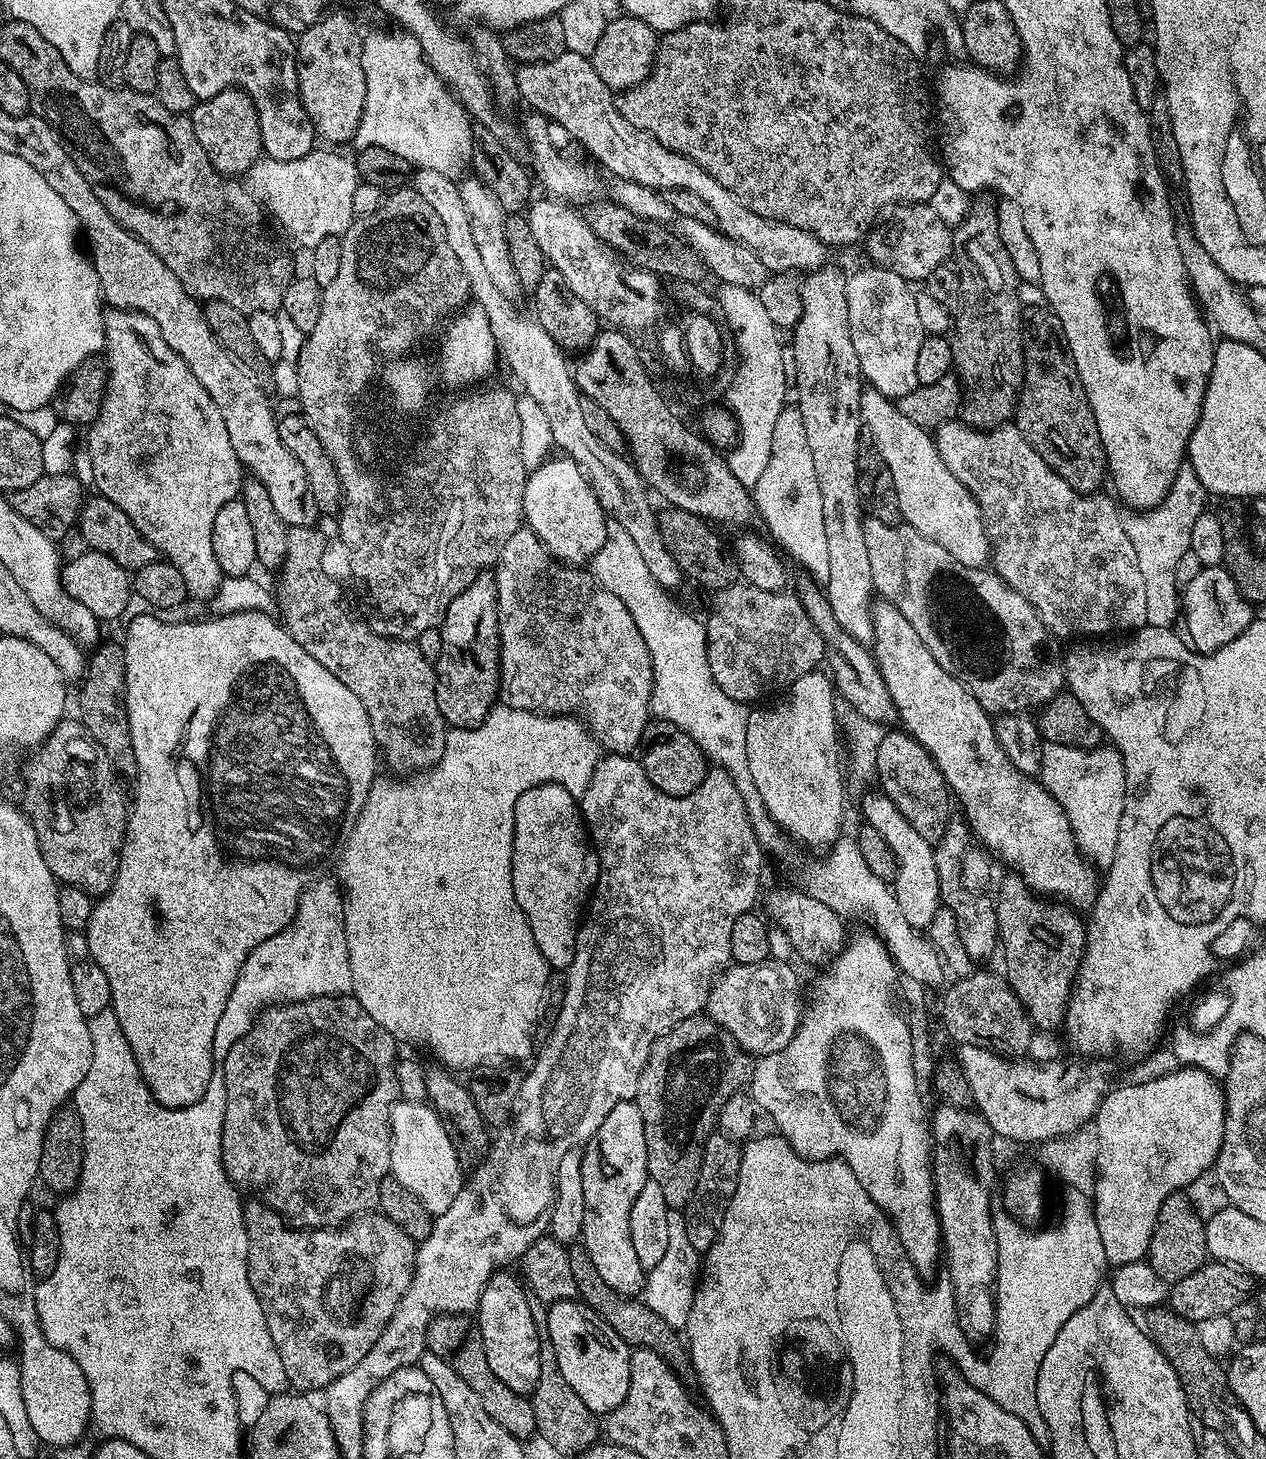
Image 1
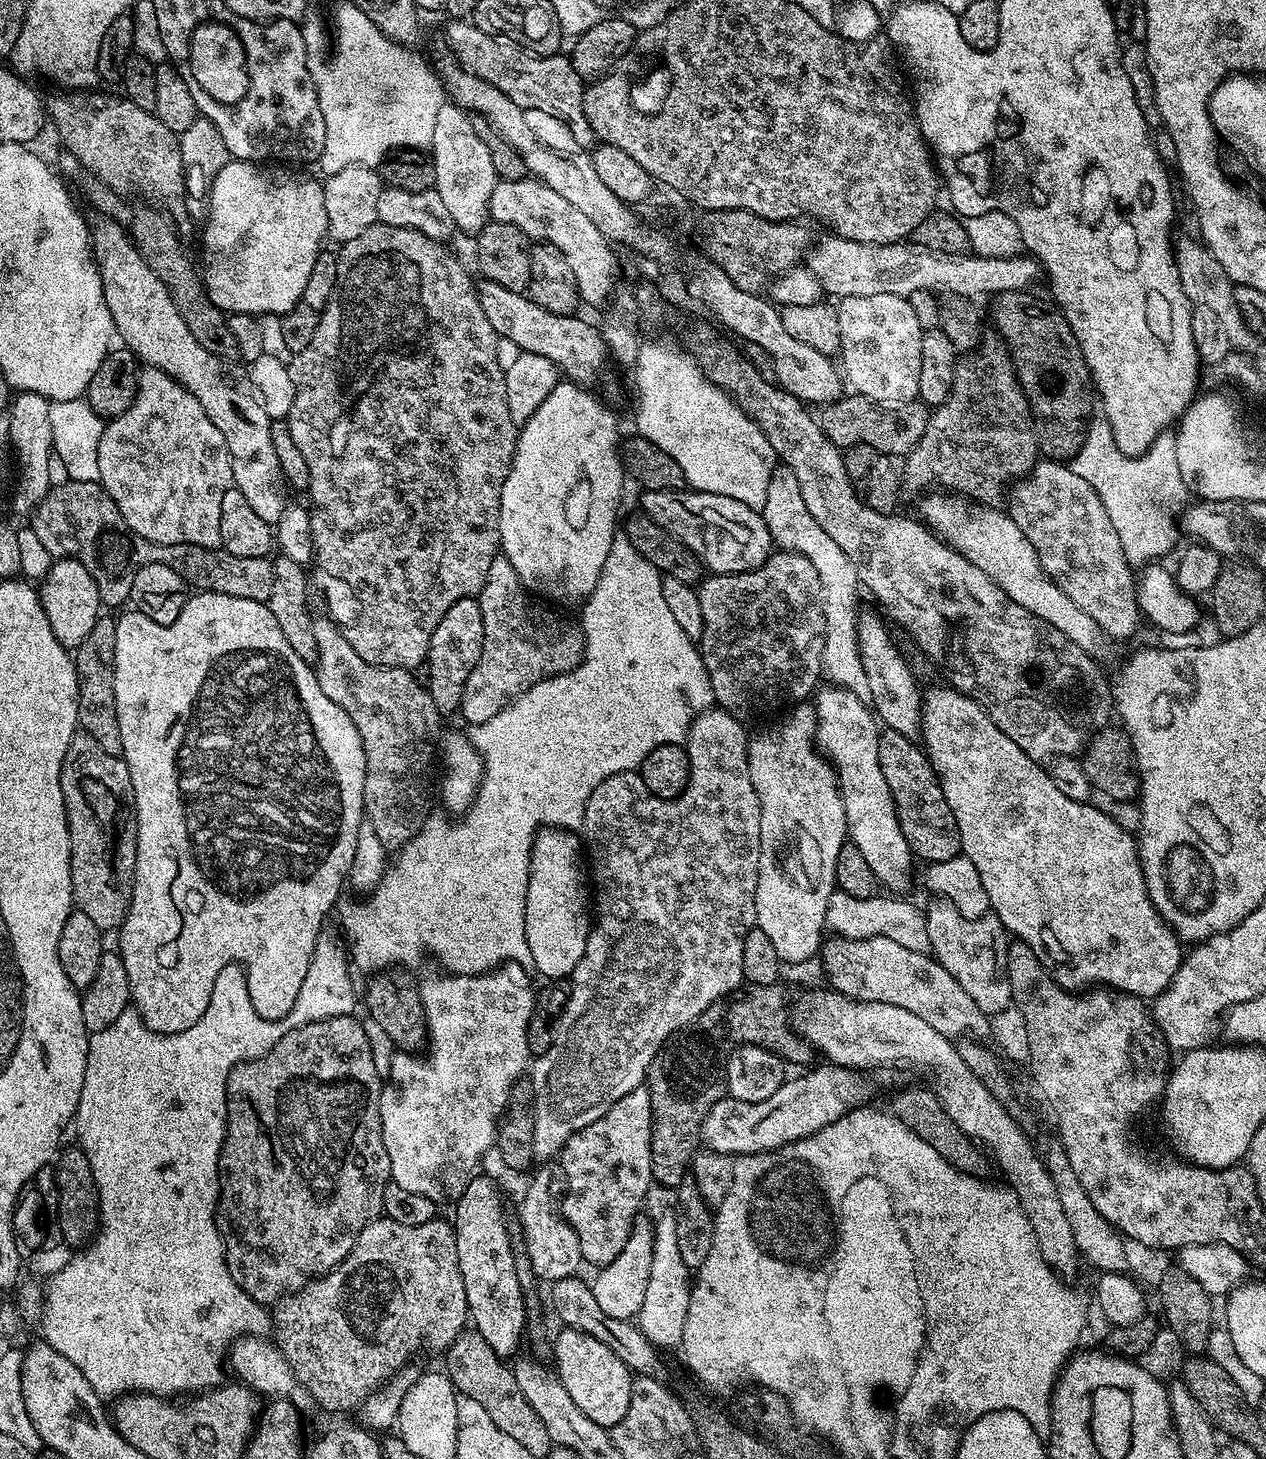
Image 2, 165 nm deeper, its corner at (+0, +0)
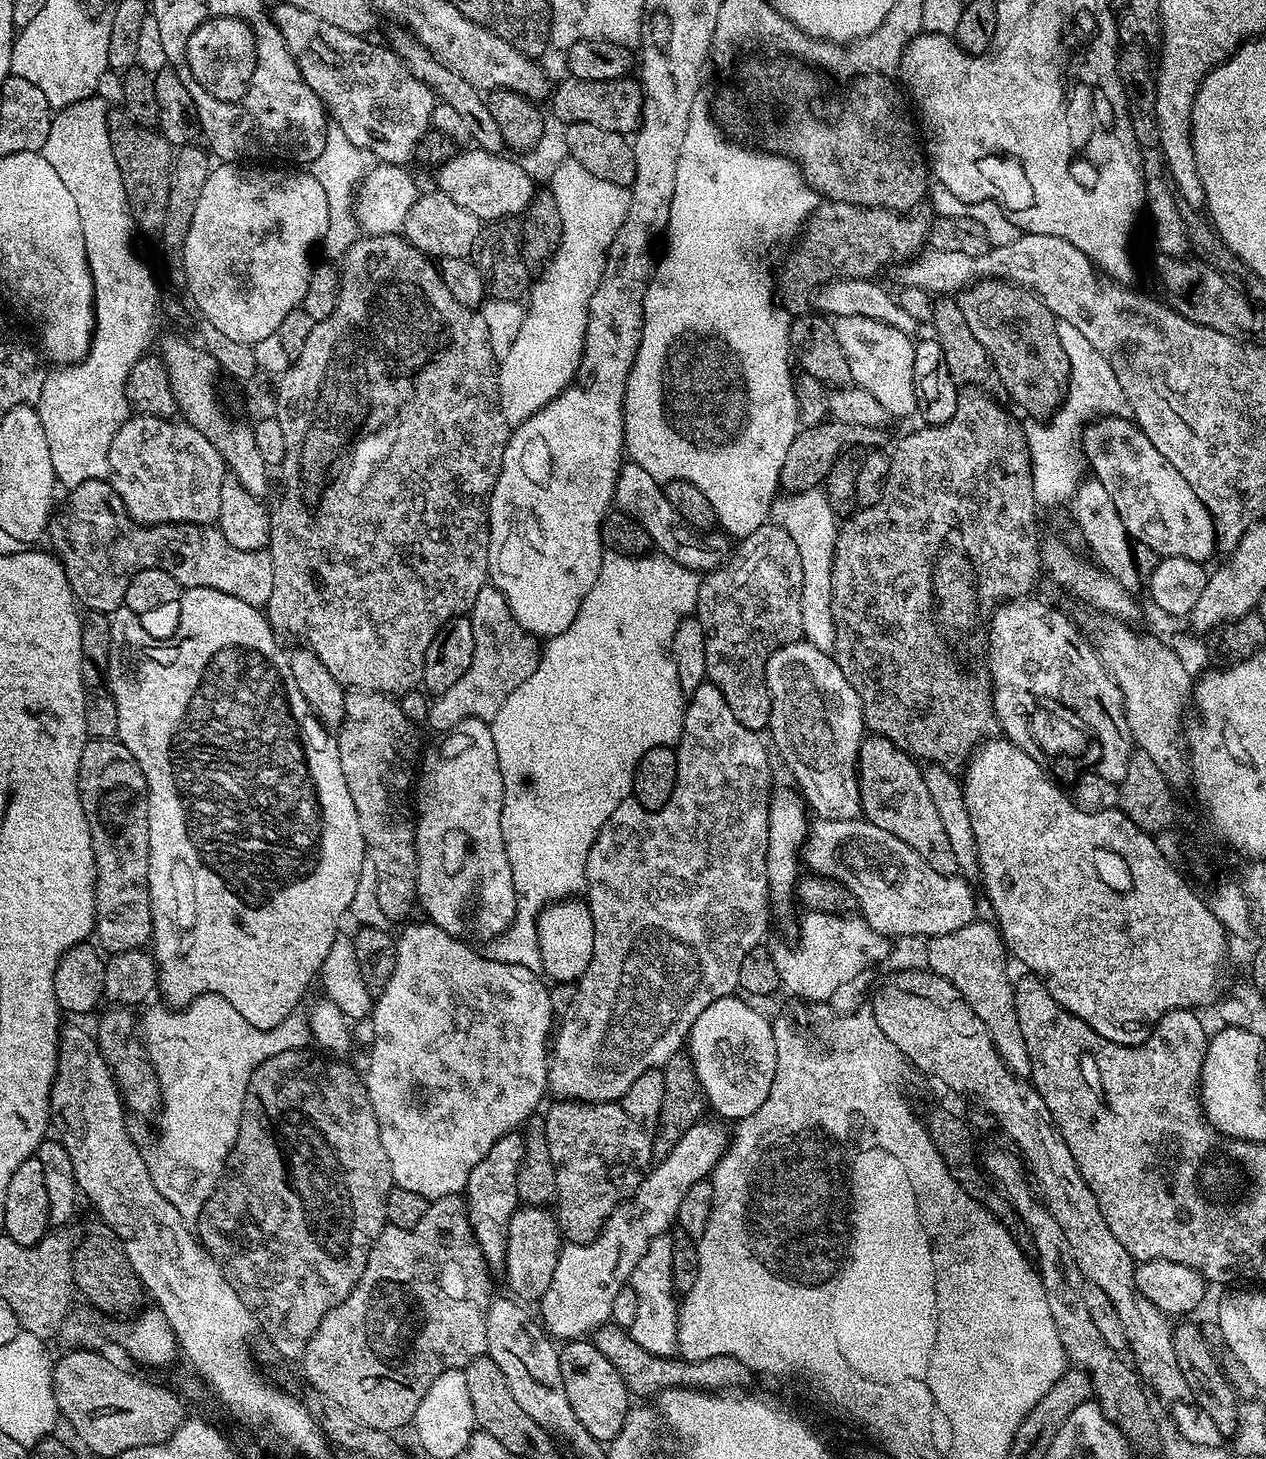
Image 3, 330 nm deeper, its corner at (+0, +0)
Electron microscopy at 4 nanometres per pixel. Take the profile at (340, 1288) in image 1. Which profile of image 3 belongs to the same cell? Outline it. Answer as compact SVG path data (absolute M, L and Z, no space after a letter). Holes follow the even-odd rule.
M446 1194L439 1196L437 1200L429 1203L426 1214L422 1214L422 1219L418 1221L418 1226L410 1230L402 1230L385 1226L378 1234L378 1238L368 1250L368 1255L364 1261L364 1269L350 1294L338 1306L334 1306L322 1318L322 1322L314 1330L314 1334L308 1339L308 1344L304 1347L302 1365L304 1364L304 1376L309 1380L311 1391L319 1392L326 1398L338 1402L346 1410L348 1416L352 1416L358 1423L365 1424L376 1430L395 1433L395 1428L411 1425L412 1415L418 1410L418 1402L422 1402L426 1390L430 1390L430 1382L438 1378L446 1370L455 1368L463 1369L474 1358L485 1355L488 1350L486 1342L486 1318L488 1308L493 1302L492 1276L488 1264L484 1261L482 1250L472 1233L472 1227L468 1221L466 1211L466 1201L463 1195Z

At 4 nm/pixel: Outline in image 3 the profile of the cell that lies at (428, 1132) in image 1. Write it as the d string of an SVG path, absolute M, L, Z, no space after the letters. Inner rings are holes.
M405 923L404 933L399 933L396 941L394 974L374 1000L370 1019L374 1022L376 1037L370 1045L372 1057L368 1060L366 1083L368 1097L374 1106L374 1114L378 1118L382 1146L390 1158L395 1187L414 1190L414 1194L422 1194L431 1202L446 1194L463 1193L470 1178L470 1170L474 1170L474 1166L478 1166L478 1162L482 1162L482 1158L490 1154L490 1146L494 1146L494 1142L498 1142L498 1138L502 1138L506 1133L519 1129L528 1117L539 1109L536 1107L539 1106L540 1099L546 1096L548 1087L548 1061L550 1059L548 1027L554 1023L554 1017L548 997L549 985L543 979L538 978L537 973L521 964L508 964L505 960L494 960L487 954L479 956L470 945L463 944L460 938L442 930L437 924L412 923Z

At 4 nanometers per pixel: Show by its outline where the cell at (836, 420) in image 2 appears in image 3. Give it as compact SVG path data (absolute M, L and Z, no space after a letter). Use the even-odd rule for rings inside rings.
M833 419L818 425L803 427L797 432L790 450L786 450L786 462L780 471L780 483L785 489L793 491L803 491L809 485L819 485L830 474L830 466L834 466L840 452L857 446L883 447L886 440L885 434L886 432L881 428L854 426L853 423L842 423L840 420Z

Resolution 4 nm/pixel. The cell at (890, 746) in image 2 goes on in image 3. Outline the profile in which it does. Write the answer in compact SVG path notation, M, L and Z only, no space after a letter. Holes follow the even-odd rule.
M868 734L860 744L858 775L863 819L878 826L878 830L886 830L886 834L894 834L894 838L906 842L906 846L910 846L930 870L938 870L943 876L953 875L957 871L956 859L950 838L946 838L946 829L939 822L920 824L923 820L931 821L936 814L921 765L885 736Z

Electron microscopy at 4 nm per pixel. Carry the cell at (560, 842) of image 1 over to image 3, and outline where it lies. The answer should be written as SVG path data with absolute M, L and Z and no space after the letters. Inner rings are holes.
M565 898L549 903L536 919L542 972L552 982L570 984L579 981L594 954L594 918L587 903L583 899L576 899L580 898Z

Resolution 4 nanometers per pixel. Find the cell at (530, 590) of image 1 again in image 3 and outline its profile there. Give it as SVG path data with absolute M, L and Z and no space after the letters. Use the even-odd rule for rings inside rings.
M485 582L478 590L470 609L470 619L474 626L474 658L470 658L470 670L446 690L446 694L431 701L432 709L428 720L443 734L455 729L463 720L484 720L490 722L502 710L506 698L538 670L542 644L537 637L518 623L508 608L504 593L491 582Z

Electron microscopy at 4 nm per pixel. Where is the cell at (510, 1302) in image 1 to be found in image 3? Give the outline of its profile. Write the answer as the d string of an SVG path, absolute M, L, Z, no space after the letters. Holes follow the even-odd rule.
M519 1131L506 1133L494 1146L490 1146L490 1154L470 1170L468 1184L462 1193L466 1201L468 1221L472 1227L474 1238L484 1255L484 1261L489 1269L500 1270L504 1267L506 1258L506 1242L510 1218L515 1214L520 1204L518 1194L518 1166L524 1153L524 1138Z

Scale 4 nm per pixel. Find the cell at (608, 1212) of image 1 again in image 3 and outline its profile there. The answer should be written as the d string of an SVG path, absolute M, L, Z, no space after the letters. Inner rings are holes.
M651 1068L622 1098L601 1104L562 1100L546 1112L546 1142L550 1142L550 1158L556 1167L554 1215L568 1244L589 1244L596 1239L609 1214L621 1200L629 1200L648 1175L654 1164L652 1143L663 1097L664 1073Z

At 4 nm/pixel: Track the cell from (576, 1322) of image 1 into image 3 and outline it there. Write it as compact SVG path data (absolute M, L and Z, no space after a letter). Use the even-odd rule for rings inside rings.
M588 1338L567 1341L560 1348L560 1365L562 1386L566 1386L566 1398L570 1398L578 1422L586 1426L586 1434L598 1441L610 1442L622 1430L630 1411L630 1393L622 1374L618 1374L614 1362L610 1362Z

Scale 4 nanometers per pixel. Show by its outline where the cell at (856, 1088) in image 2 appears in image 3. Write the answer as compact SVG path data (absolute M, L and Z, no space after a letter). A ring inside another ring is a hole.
M701 1122L690 1126L690 1130L686 1130L686 1134L678 1138L678 1146L674 1146L674 1150L670 1150L670 1154L666 1154L666 1158L659 1161L644 1177L636 1193L629 1200L621 1200L617 1208L609 1214L604 1229L597 1234L596 1239L589 1244L568 1244L561 1247L558 1266L554 1266L554 1278L546 1294L538 1301L540 1312L544 1315L542 1324L549 1336L560 1342L584 1338L597 1326L612 1320L614 1298L618 1297L631 1281L634 1266L638 1266L638 1258L646 1254L646 1249L650 1247L650 1242L654 1242L654 1238L665 1235L669 1231L668 1227L672 1228L677 1223L676 1215L687 1190L699 1180L705 1179L728 1151L730 1132L723 1128L723 1123L720 1124Z

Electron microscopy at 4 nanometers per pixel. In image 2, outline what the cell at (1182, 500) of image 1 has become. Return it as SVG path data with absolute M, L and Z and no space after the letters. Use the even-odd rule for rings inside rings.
M1103 416L1095 417L1089 421L1083 445L1072 458L1070 467L1080 478L1089 482L1094 492L1101 498L1130 564L1142 566L1149 560L1160 560L1160 557L1175 546L1178 534L1180 535L1180 526L1177 519L1175 522L1171 510L1178 509L1187 498L1190 498L1190 493L1179 469L1177 440L1173 431L1160 432L1155 442L1140 456L1127 456L1114 441L1108 420Z

